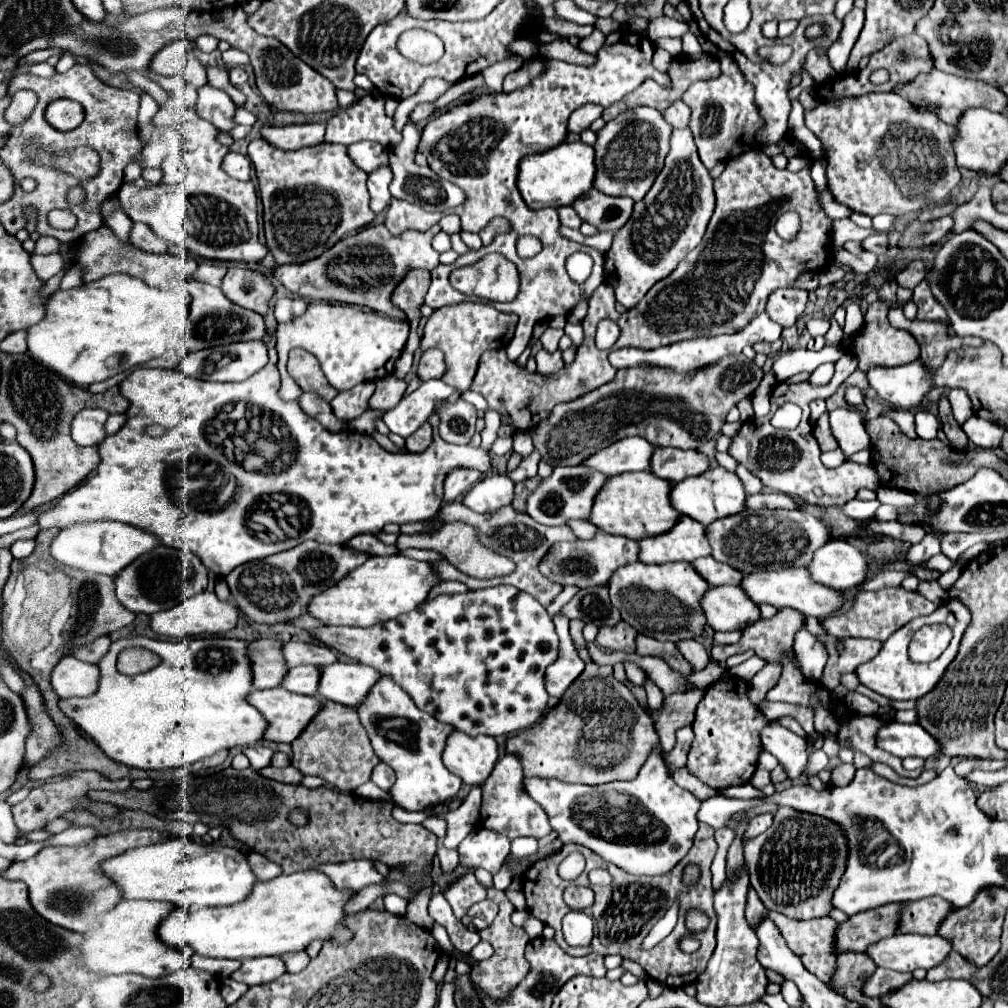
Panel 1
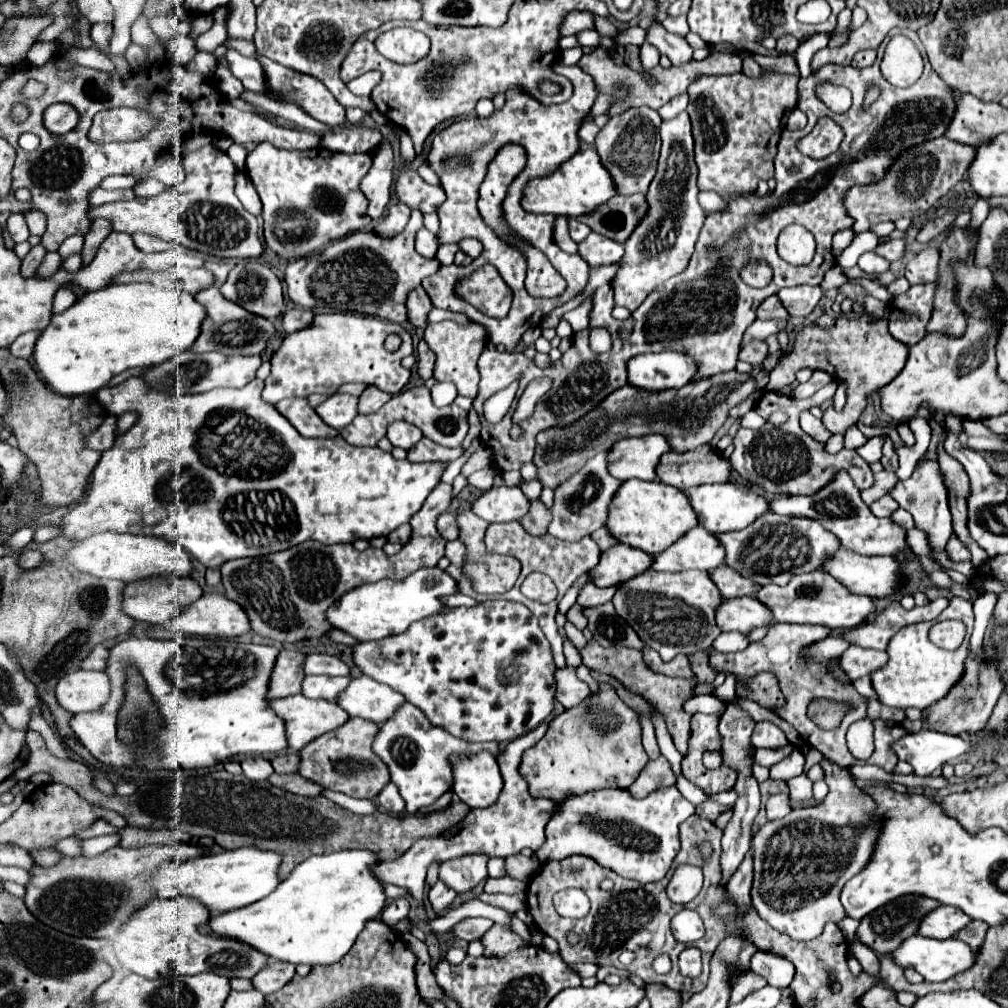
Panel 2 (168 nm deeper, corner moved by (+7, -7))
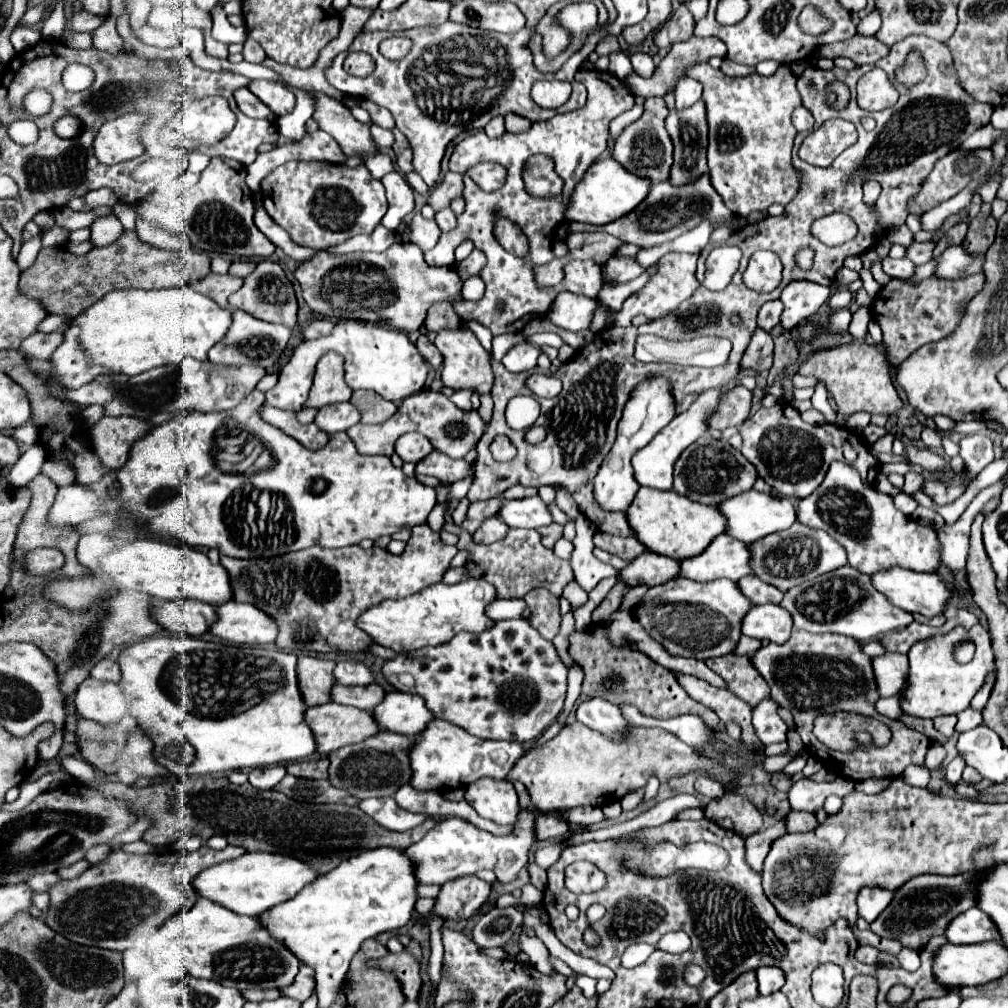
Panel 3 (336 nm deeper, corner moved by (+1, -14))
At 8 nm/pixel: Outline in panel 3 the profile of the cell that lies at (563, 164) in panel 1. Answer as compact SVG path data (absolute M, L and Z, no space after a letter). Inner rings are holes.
M615 158L597 160L587 170L585 178L575 186L573 202L569 202L569 210L567 210L567 220L587 222L593 226L605 226L633 212L647 198L649 190L651 190L649 178L641 178L637 174L627 172Z

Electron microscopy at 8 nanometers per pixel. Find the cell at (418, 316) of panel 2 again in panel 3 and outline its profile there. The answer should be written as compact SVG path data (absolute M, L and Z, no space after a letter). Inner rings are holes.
M439 302L437 306L433 306L425 318L425 326L429 332L439 332L443 328L447 330L461 330L463 320L459 318L459 314L453 310L453 306L449 302Z

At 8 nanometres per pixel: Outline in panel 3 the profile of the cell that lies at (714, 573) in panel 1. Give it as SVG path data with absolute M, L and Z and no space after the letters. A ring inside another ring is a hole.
M749 574L749 578L741 578L739 582L743 594L753 602L753 604L767 604L767 602L773 602L773 604L779 604L781 598L783 598L783 592L767 582L761 582L757 576Z

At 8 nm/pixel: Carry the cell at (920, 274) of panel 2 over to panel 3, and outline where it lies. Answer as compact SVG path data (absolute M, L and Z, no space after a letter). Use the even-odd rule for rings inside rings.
M949 246L939 258L935 274L939 278L965 278L983 272L983 256L971 256L965 246Z

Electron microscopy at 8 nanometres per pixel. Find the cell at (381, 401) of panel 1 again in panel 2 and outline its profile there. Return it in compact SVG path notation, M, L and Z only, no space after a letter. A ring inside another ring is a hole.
M367 387L363 395L359 397L359 413L375 413L379 411L387 401L391 399L391 393L381 391L377 387Z

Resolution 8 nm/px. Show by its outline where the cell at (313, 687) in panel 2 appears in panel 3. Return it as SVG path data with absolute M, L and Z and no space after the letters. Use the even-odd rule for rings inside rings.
M367 684L367 686L333 686L333 702L341 702L347 706L373 710L379 702L385 698L385 690L379 684Z

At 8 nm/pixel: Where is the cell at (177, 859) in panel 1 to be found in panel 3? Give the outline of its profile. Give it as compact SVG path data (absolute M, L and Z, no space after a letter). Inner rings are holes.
M247 852L235 860L215 864L199 874L195 880L199 896L205 896L213 902L221 902L221 906L247 916L263 914L277 904L295 898L299 890L313 884L319 874L301 858L279 852Z

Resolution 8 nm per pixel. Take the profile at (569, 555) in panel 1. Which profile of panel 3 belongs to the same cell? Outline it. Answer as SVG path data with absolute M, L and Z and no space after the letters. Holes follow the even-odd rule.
M647 550L645 554L629 562L625 570L621 570L621 580L629 582L631 586L639 586L639 584L657 586L679 578L679 572L681 572L679 560Z

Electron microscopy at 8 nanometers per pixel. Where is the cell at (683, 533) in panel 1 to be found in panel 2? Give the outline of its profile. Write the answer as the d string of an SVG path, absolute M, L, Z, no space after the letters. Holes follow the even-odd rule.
M693 527L671 547L653 557L651 569L655 571L685 571L701 569L709 571L723 563L723 545L715 535L703 527Z

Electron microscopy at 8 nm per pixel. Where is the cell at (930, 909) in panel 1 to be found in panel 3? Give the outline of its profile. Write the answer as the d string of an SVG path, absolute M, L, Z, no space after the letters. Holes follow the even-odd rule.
M979 908L959 914L947 928L945 936L951 944L977 944L987 940L1001 940L995 922Z

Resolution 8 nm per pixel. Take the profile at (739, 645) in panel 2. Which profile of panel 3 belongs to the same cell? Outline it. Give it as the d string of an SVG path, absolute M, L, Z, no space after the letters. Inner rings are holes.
M743 636L735 648L737 654L755 654L757 650L761 648L761 642L755 640L755 638L749 638L749 636Z

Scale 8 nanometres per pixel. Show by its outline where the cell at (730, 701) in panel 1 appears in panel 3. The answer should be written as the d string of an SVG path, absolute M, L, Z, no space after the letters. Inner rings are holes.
M701 776L701 778L695 780L695 790L701 796L711 798L711 800L717 800L717 798L721 798L725 794L725 790L719 786L719 782L713 782L711 778L705 778L705 776Z

